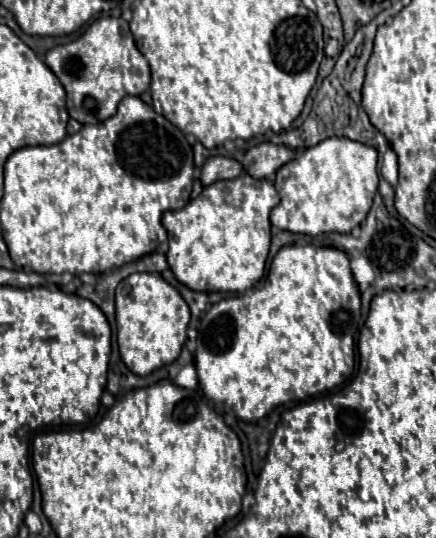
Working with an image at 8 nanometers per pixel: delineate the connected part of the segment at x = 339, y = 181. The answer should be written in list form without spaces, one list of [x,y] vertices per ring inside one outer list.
[[[325,138],[305,148],[295,160],[277,170],[275,190],[281,202],[271,210],[271,224],[295,234],[349,234],[359,226],[377,192],[377,150],[349,138]]]

